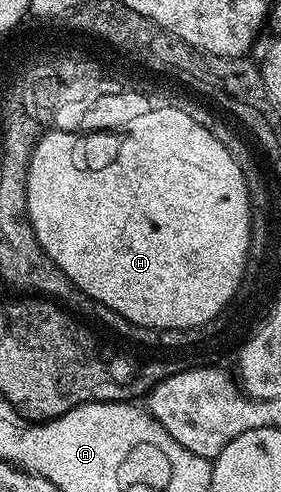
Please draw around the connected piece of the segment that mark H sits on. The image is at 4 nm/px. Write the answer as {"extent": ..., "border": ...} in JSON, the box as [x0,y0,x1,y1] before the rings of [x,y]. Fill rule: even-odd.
{"extent":[25,109,251,330],"border":[[[162,109],[156,111],[156,115],[138,117],[136,123],[131,123],[129,131],[122,129],[120,133],[92,131],[80,134],[77,131],[45,130],[39,136],[29,158],[25,177],[25,207],[34,237],[75,290],[80,295],[89,295],[93,304],[112,309],[126,321],[138,326],[162,330],[201,328],[235,300],[245,282],[244,271],[248,265],[251,215],[248,214],[248,203],[244,203],[244,183],[240,183],[240,171],[236,171],[238,162],[232,163],[232,157],[224,155],[225,148],[220,147],[220,143],[216,143],[216,139],[212,139],[208,131],[200,131],[200,127],[197,123],[192,123],[188,115],[180,115],[180,111],[175,109]]]}

